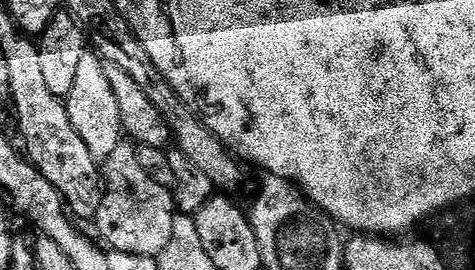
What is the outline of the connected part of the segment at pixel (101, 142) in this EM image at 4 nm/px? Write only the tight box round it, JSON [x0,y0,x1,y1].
[65,51,124,161]

